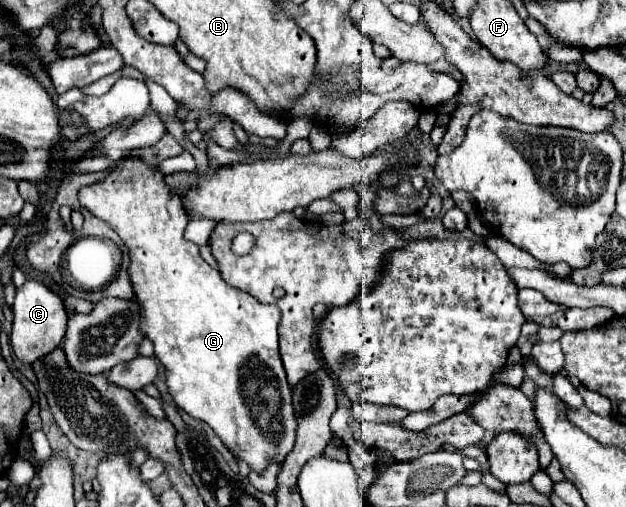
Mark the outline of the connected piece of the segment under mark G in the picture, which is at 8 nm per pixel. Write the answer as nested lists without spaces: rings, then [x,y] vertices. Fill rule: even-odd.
[[[125,160],[121,166],[113,168],[113,172],[99,184],[93,184],[93,186],[85,186],[81,188],[79,192],[79,202],[91,212],[95,214],[97,218],[105,220],[119,236],[121,240],[127,244],[129,248],[129,254],[131,254],[131,266],[129,266],[129,276],[131,276],[131,282],[133,282],[133,288],[135,288],[135,298],[139,298],[139,304],[141,304],[141,312],[143,312],[143,334],[153,340],[155,344],[155,356],[159,358],[159,362],[163,362],[165,366],[165,372],[167,372],[167,386],[169,386],[169,394],[173,396],[175,404],[185,410],[189,416],[195,416],[199,420],[205,420],[213,430],[215,434],[223,440],[223,444],[227,448],[231,448],[233,452],[237,452],[253,470],[257,472],[263,472],[265,466],[267,466],[267,458],[269,456],[277,456],[279,460],[285,460],[285,456],[291,452],[293,448],[293,442],[295,442],[295,428],[297,428],[297,422],[295,422],[295,416],[293,416],[293,406],[291,406],[291,386],[285,378],[285,370],[283,370],[283,364],[281,364],[281,358],[279,358],[279,336],[277,336],[277,326],[279,326],[279,308],[277,306],[269,306],[269,304],[261,304],[261,302],[255,302],[253,296],[241,292],[241,290],[235,290],[233,286],[227,286],[227,282],[223,282],[223,278],[219,276],[219,272],[215,268],[211,268],[199,254],[199,248],[185,240],[183,238],[183,232],[185,232],[185,226],[189,222],[189,214],[187,210],[183,208],[181,204],[181,198],[177,194],[171,194],[171,190],[167,188],[167,184],[163,182],[163,174],[157,172],[153,166],[147,166],[139,160]]]

